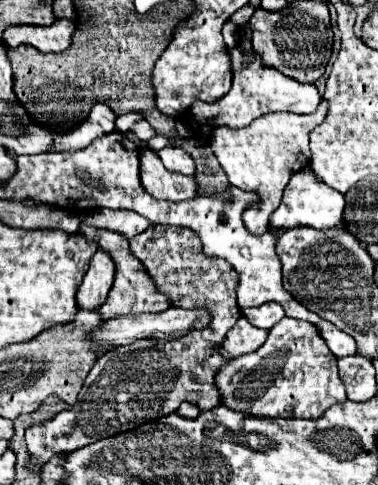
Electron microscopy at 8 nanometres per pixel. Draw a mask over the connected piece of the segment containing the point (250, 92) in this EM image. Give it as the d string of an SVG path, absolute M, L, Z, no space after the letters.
M233 49L229 55L231 55L231 65L233 65L233 85L231 85L229 93L223 95L221 99L213 101L211 105L207 105L207 103L193 103L193 107L189 107L189 111L187 111L187 125L189 125L189 129L193 131L193 135L197 139L211 137L217 127L233 127L233 129L247 127L253 119L257 119L259 115L271 113L271 111L313 113L317 109L317 105L321 103L321 93L319 93L319 89L315 85L311 85L311 83L297 83L297 79L289 79L287 75L277 71L275 67L265 67L261 63L261 55L257 55L257 51L251 51L251 57L253 57L251 63L245 63L247 53L243 49Z

